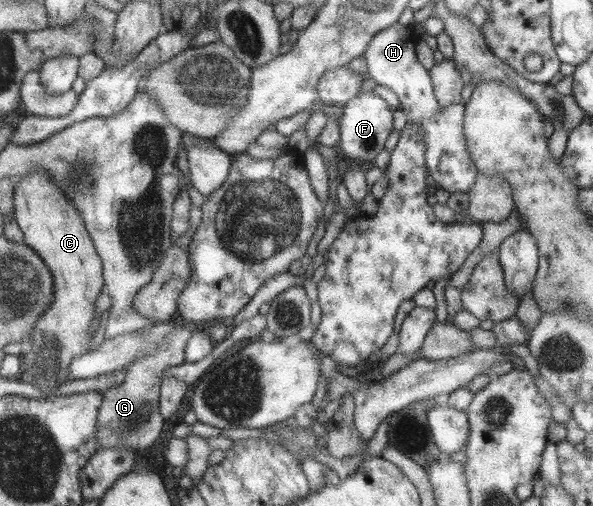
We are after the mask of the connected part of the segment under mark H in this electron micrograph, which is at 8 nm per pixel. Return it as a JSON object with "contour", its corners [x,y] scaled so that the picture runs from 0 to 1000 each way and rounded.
{"contour":[[[666,45],[636,63],[621,85],[612,113],[617,121],[617,154],[627,154],[637,168],[653,170],[668,186],[675,217],[686,231],[685,243],[710,249],[715,267],[715,312],[720,344],[739,360],[742,374],[759,379],[786,379],[804,346],[789,304],[781,267],[779,202],[755,209],[740,209],[723,142],[705,121],[700,109],[702,63],[695,53]]]}

